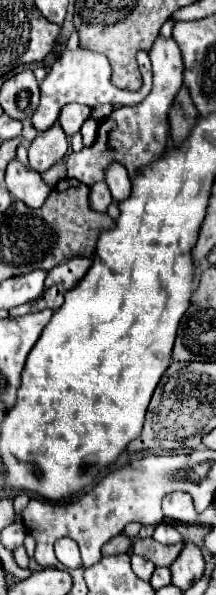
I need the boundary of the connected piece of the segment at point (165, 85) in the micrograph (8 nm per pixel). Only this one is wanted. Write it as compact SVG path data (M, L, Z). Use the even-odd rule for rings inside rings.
M157 36L151 50L149 50L149 58L153 64L153 90L151 94L135 104L135 106L121 106L115 108L115 112L111 114L111 118L103 120L103 124L99 124L99 134L97 140L89 146L83 148L81 152L73 152L67 158L67 174L91 186L99 180L105 180L105 168L109 162L121 162L125 168L129 168L129 174L133 176L139 168L147 166L149 160L161 156L161 152L165 150L167 142L169 142L169 108L179 92L179 88L183 86L183 58L181 58L181 50L177 46L177 42L173 38L165 38L165 36ZM103 128L109 128L109 132L103 136Z

